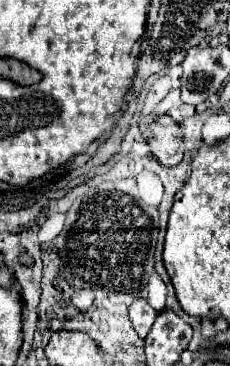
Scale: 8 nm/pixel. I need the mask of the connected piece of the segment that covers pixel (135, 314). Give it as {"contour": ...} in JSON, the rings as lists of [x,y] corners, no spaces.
{"contour":[[[135,299],[135,301],[131,303],[131,307],[129,307],[129,319],[131,319],[133,329],[137,331],[137,335],[139,335],[141,339],[147,337],[151,325],[155,323],[155,317],[157,317],[155,309],[153,309],[145,299]]]}

